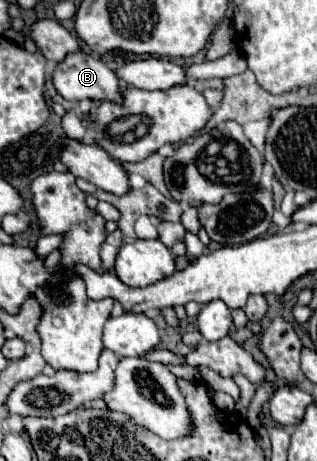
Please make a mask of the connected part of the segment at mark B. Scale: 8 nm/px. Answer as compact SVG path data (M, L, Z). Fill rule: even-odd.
M82 51L66 55L64 61L56 65L52 81L56 91L70 101L108 99L122 103L122 81L116 73L100 57L86 55Z

